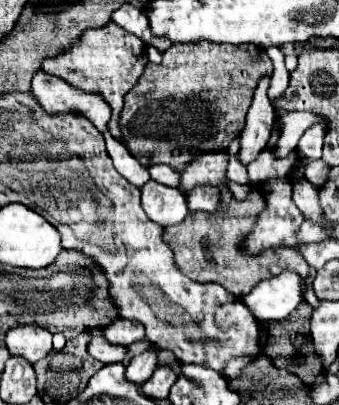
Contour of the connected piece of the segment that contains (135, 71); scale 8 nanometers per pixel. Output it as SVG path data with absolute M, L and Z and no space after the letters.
M109 22L107 26L85 30L71 44L71 48L61 50L55 56L43 58L41 68L49 74L59 74L59 78L67 78L67 82L71 82L83 90L99 90L113 108L113 118L109 122L109 130L117 140L121 140L117 120L119 120L119 110L123 108L123 96L137 82L137 78L143 72L143 66L147 62L149 60L147 60L143 42L139 38L135 38L135 34L127 34L127 30L123 30L115 22Z

